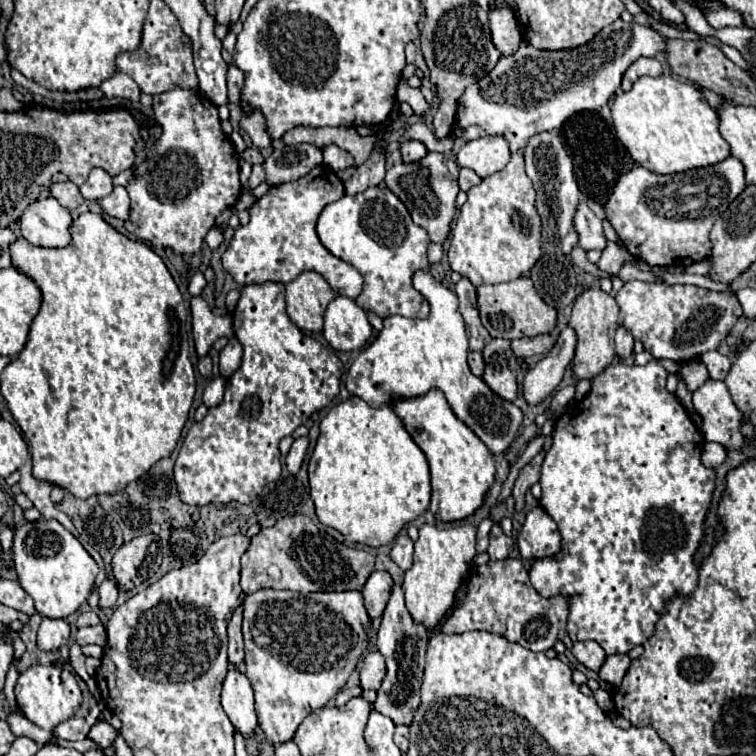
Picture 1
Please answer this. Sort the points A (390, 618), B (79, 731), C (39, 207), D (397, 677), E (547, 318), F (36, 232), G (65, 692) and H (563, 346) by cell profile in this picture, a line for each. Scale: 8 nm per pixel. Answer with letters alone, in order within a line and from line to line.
A D
B
C F
E
G
H

